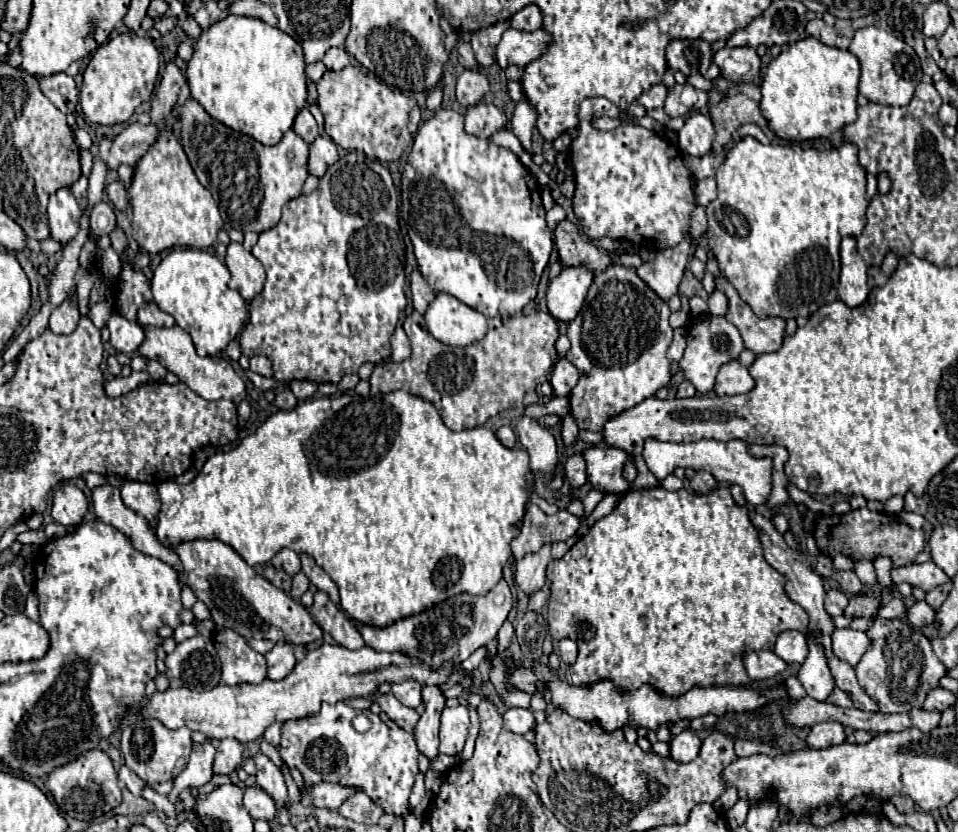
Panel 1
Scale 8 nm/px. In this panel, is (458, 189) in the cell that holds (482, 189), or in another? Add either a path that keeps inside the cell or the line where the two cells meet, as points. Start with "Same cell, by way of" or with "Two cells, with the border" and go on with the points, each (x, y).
Same cell, by way of (469, 183)

